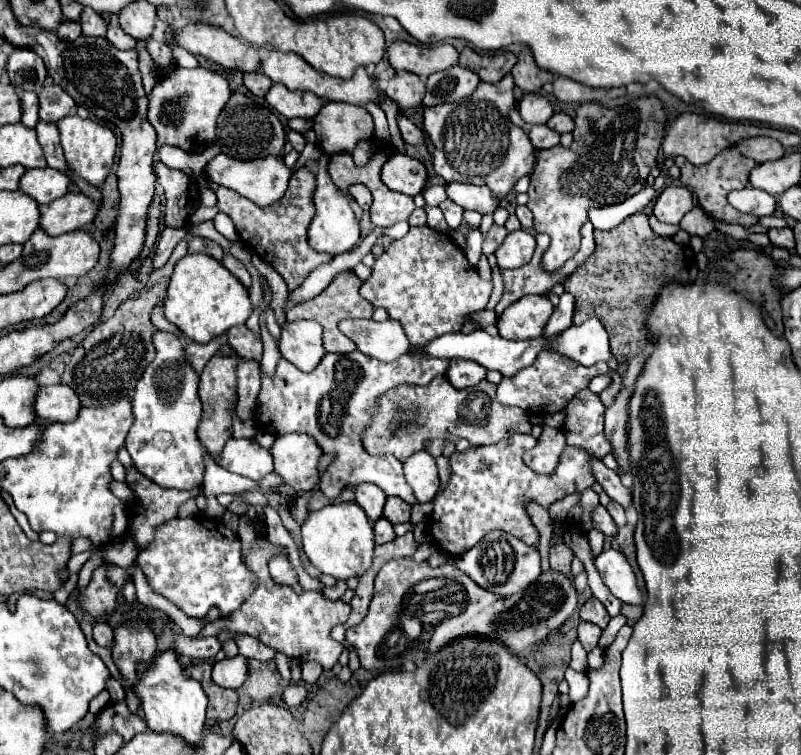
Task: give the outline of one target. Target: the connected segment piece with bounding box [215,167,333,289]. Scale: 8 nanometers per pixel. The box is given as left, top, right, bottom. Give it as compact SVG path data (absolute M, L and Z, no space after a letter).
M307 167L293 173L285 195L269 207L257 207L255 203L251 203L249 199L241 197L239 193L235 193L227 187L219 187L215 191L219 211L233 219L237 233L239 233L241 241L245 243L245 247L251 247L249 251L253 251L263 261L267 261L291 289L299 287L317 265L329 263L333 259L331 255L313 251L307 243L307 229L315 215L315 207L311 203L313 191L315 191L315 175Z

